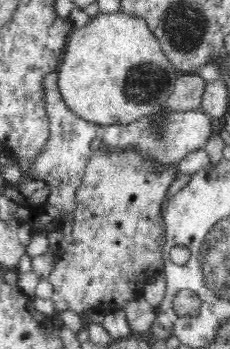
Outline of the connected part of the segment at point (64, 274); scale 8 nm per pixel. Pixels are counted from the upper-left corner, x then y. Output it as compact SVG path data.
M96 152L92 159L89 160L87 166L85 167L85 174L81 184L79 185L77 191L78 207L75 213L75 218L72 221L73 225L73 242L71 244L62 244L61 249L58 250L55 255L55 263L52 267L52 271L48 274L48 281L53 287L53 295L51 299L53 300L54 312L50 318L56 317L58 313L63 311L74 311L74 313L81 314L85 310L90 308L100 309L102 311L118 310L126 299L130 297L135 297L139 295L144 289L145 285L150 282L152 277L157 276L162 273L163 267L163 252L162 247L165 241L161 239L162 233L165 233L163 216L159 211L159 204L163 199L168 187L174 179L175 167L169 170L152 170L150 164L146 164L141 157L135 155L135 153L126 153L126 155L114 155L114 157L105 157L103 153Z

